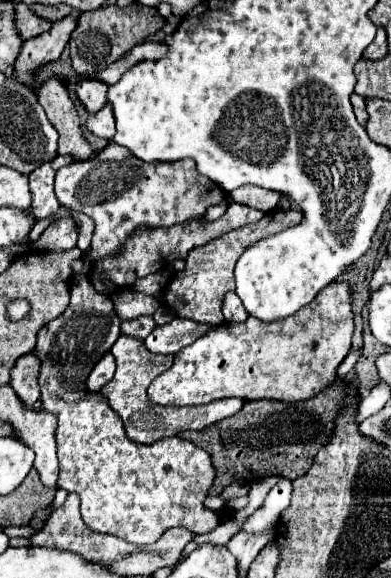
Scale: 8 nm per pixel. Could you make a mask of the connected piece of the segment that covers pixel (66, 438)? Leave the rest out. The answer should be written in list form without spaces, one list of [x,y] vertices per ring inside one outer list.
[[[76,277],[72,287],[72,297],[68,309],[44,325],[38,333],[38,343],[34,353],[42,359],[40,369],[40,389],[42,389],[42,407],[58,417],[56,443],[58,443],[58,461],[60,477],[58,487],[66,491],[76,491],[82,499],[82,519],[84,523],[98,531],[122,537],[134,545],[156,543],[164,531],[170,527],[186,527],[196,535],[212,531],[220,521],[216,511],[210,511],[202,505],[216,477],[210,455],[180,437],[168,437],[164,441],[142,445],[128,441],[124,433],[122,419],[108,407],[106,399],[100,393],[88,393],[84,389],[86,375],[94,369],[98,359],[110,351],[114,341],[120,337],[120,319],[114,313],[114,303],[110,297],[94,291],[86,277]]]

